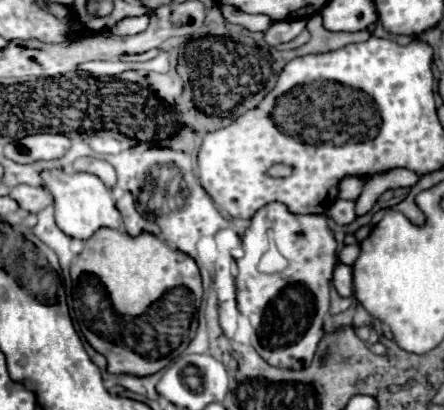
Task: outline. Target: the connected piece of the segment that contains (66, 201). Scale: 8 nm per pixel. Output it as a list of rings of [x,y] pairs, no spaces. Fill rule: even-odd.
[[[46,170],[42,178],[56,202],[56,224],[66,236],[88,240],[98,228],[120,228],[120,212],[112,200],[110,190],[102,184],[102,180],[98,180],[98,176],[88,172],[66,174],[64,170]]]

